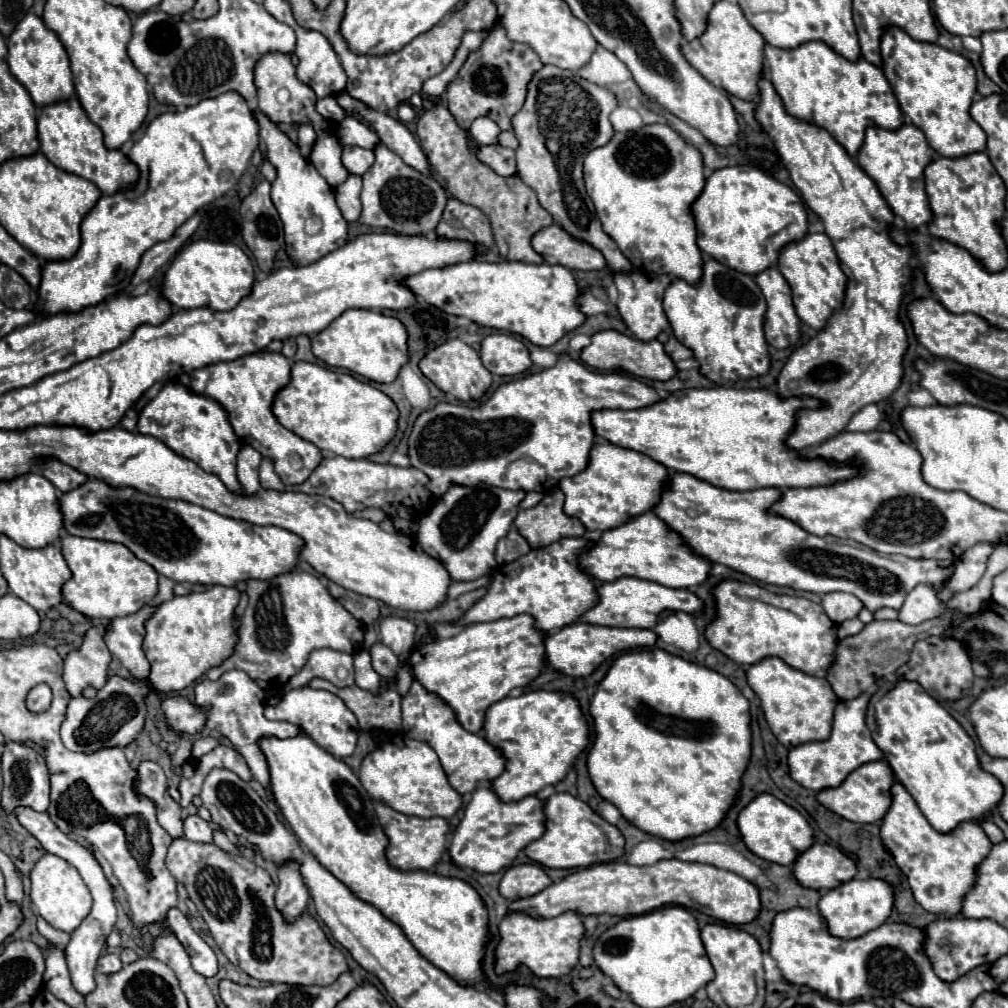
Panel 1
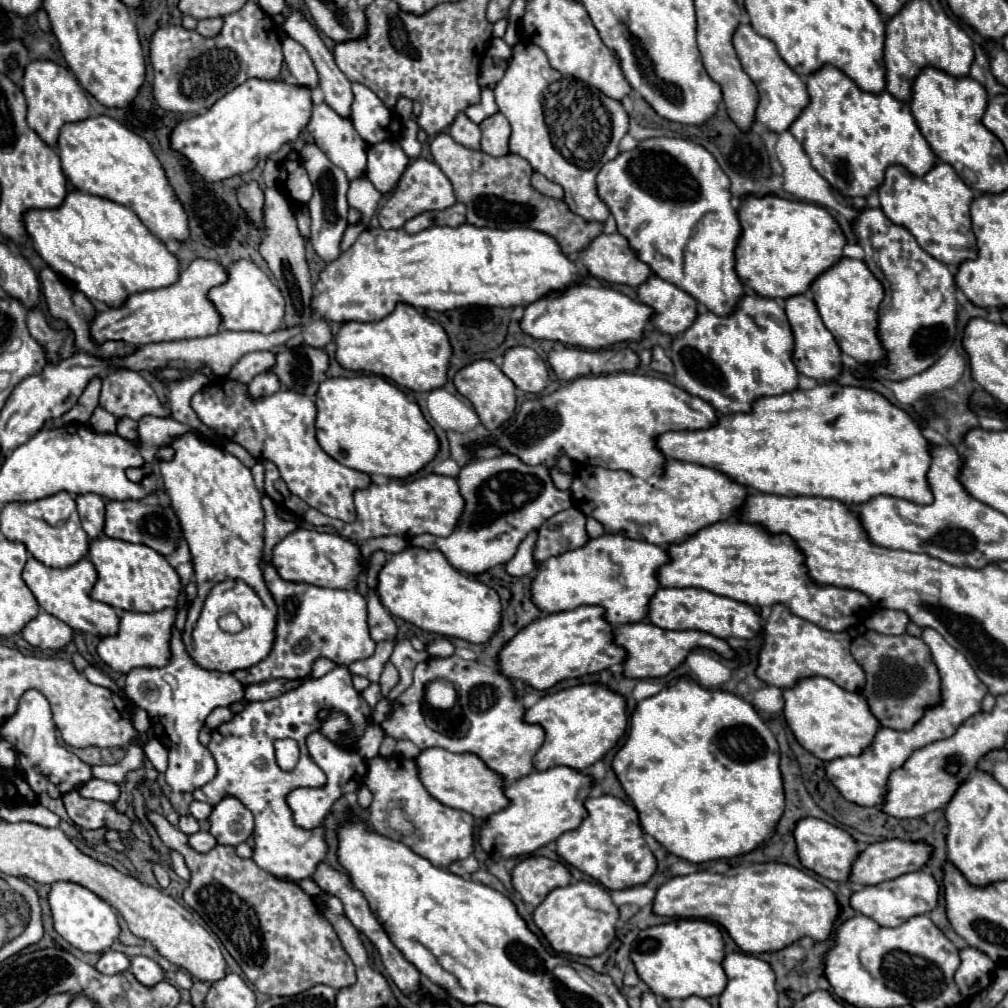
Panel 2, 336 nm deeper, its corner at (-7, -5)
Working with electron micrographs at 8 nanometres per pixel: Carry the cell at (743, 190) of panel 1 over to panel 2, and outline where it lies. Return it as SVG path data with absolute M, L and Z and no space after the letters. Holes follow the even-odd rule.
M766 195L762 199L744 197L738 217L742 235L736 247L736 273L746 287L768 299L788 299L792 295L806 293L818 275L842 259L842 249L848 243L836 219L824 207L806 201L790 201L774 195Z

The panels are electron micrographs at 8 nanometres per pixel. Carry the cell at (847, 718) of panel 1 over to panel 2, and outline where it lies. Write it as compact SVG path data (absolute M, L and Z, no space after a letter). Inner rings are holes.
M922 629L922 641L930 647L934 663L942 677L942 703L936 707L926 709L924 717L910 729L910 731L894 731L894 729L880 729L876 733L874 743L858 757L840 757L828 763L826 775L834 783L834 787L852 803L862 807L874 807L882 805L886 791L888 791L888 775L902 767L906 759L920 747L926 747L934 741L946 739L954 735L954 731L972 715L980 713L980 701L988 693L988 687L976 677L972 671L968 659L956 651L952 645L946 643L946 639L934 631L934 629Z

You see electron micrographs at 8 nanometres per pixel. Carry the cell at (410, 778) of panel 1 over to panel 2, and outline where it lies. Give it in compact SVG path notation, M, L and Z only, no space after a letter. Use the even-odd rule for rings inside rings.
M426 749L416 757L416 765L428 793L446 807L466 811L476 819L486 819L492 813L498 813L510 805L510 799L504 795L504 779L496 775L496 771L486 767L486 763L474 753L450 753L446 749Z

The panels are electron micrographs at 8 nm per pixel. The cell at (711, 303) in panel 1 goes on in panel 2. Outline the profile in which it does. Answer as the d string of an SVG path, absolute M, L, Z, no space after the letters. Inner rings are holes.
M748 293L738 303L734 315L728 317L718 317L714 313L698 315L694 325L672 341L670 359L674 363L674 383L678 387L688 391L690 395L702 397L722 415L734 415L750 413L752 403L760 397L774 397L798 389L798 369L792 361L792 351L794 335L786 319L784 307L774 299Z

